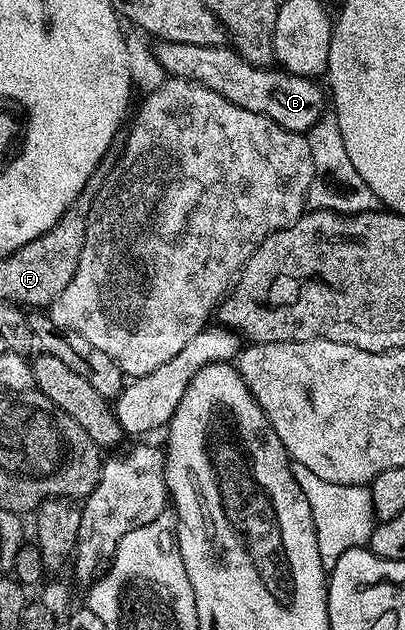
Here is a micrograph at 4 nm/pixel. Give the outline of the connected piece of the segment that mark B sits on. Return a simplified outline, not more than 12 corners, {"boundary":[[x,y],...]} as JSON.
{"boundary":[[157,41],[154,57],[284,130],[327,111],[317,79],[257,68],[230,46]]}

